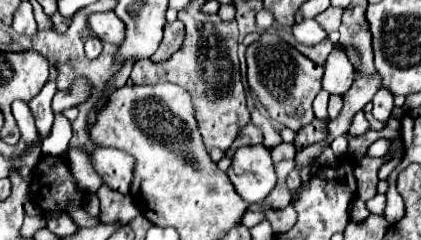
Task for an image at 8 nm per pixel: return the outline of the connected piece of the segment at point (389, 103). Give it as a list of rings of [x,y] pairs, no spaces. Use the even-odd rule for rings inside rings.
[[[379,89],[373,97],[373,117],[387,123],[393,109],[393,95],[387,89]]]

